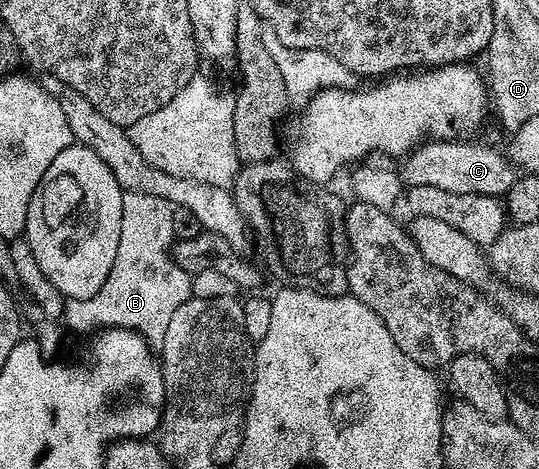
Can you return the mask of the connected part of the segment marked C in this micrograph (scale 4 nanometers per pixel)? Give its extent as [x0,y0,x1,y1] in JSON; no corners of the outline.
[399,138,519,198]

